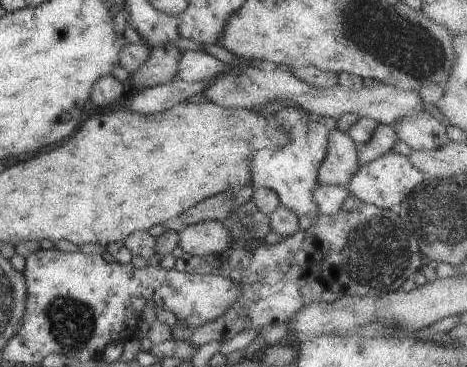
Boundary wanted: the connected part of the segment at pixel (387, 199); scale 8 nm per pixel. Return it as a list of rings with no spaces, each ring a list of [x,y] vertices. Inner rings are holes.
[[[391,151],[360,166],[349,182],[348,190],[363,203],[383,209],[398,208],[405,197],[427,177],[428,175],[417,169],[407,156]]]

